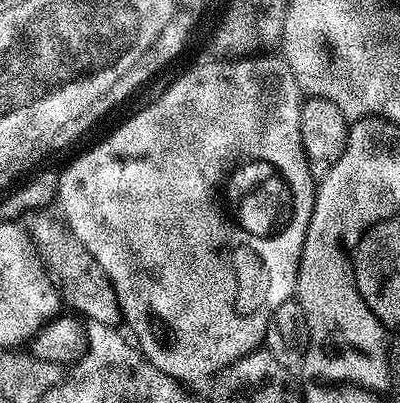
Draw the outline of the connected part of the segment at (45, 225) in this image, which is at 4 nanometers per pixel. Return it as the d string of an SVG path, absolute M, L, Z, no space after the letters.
M47 214L27 215L24 217L23 224L32 236L34 244L37 245L37 251L41 253L46 271L52 276L57 291L61 294L64 307L86 321L103 322L103 326L117 328L123 320L119 298L103 266L95 262L91 250L87 250L87 246L83 246L79 238L75 238L68 224L62 222L56 215L55 217L45 215Z

